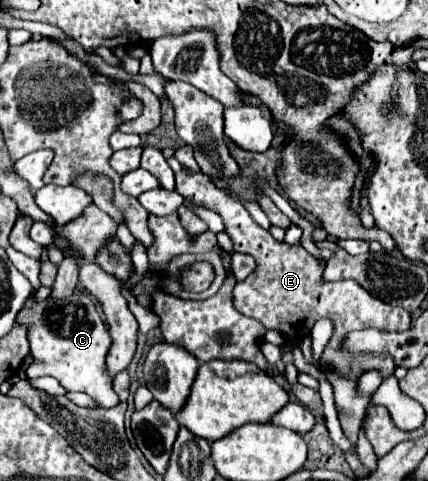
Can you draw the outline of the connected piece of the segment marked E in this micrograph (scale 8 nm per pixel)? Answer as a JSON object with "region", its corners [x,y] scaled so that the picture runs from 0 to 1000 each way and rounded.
{"region":[[[407,324],[393,328],[397,349],[411,362],[411,399],[416,403],[444,403],[453,420],[472,420],[486,432],[505,437],[523,466],[528,482],[547,503],[547,524],[589,528],[603,545],[603,557],[593,570],[584,570],[570,586],[551,586],[547,595],[547,636],[584,657],[598,661],[617,682],[640,682],[659,690],[664,699],[682,707],[701,707],[706,699],[724,694],[734,669],[743,661],[771,661],[780,669],[780,699],[771,703],[752,753],[766,753],[790,773],[815,786],[841,786],[850,773],[883,765],[893,782],[907,782],[921,773],[921,748],[909,736],[869,736],[855,732],[818,734],[801,723],[804,705],[822,686],[850,686],[850,682],[883,682],[893,690],[944,690],[958,682],[963,661],[958,649],[949,649],[935,636],[897,632],[893,624],[860,611],[836,586],[827,582],[794,582],[794,586],[752,586],[752,561],[757,549],[748,549],[734,532],[724,532],[706,511],[678,511],[668,503],[645,503],[636,486],[617,474],[607,474],[579,437],[551,420],[547,412],[528,407],[519,395],[491,378],[486,366],[472,358],[449,358],[444,349],[430,349]]]}

